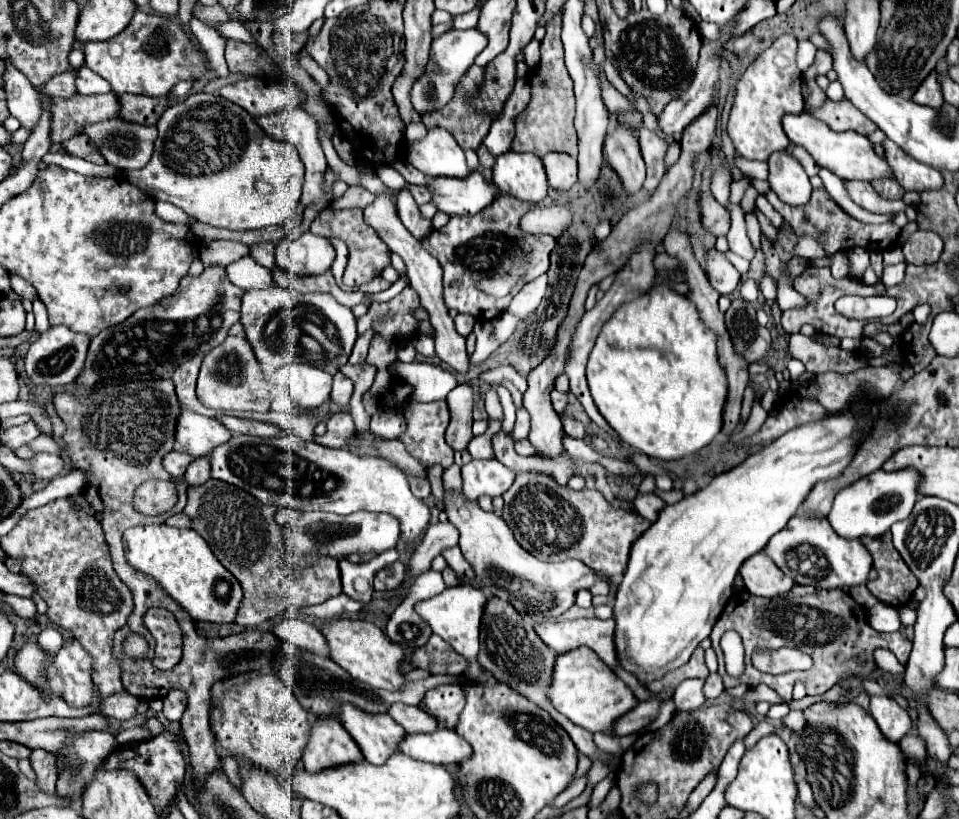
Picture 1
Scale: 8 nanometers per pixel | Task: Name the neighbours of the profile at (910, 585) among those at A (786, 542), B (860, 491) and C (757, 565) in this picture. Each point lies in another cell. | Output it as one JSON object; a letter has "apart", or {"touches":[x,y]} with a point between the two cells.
{"A":{"touches":[867,551]},"B":{"touches":[875,536]},"C":"apart"}

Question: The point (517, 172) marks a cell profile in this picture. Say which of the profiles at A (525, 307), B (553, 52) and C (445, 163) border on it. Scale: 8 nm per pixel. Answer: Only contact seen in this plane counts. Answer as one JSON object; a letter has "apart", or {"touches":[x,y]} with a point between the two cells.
{"A":"apart","B":{"touches":[526,152]},"C":"apart"}

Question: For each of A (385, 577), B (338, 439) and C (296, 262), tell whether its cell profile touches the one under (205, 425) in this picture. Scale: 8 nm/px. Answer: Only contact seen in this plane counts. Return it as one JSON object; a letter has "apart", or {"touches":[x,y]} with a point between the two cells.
{"A":"apart","B":"apart","C":"apart"}

